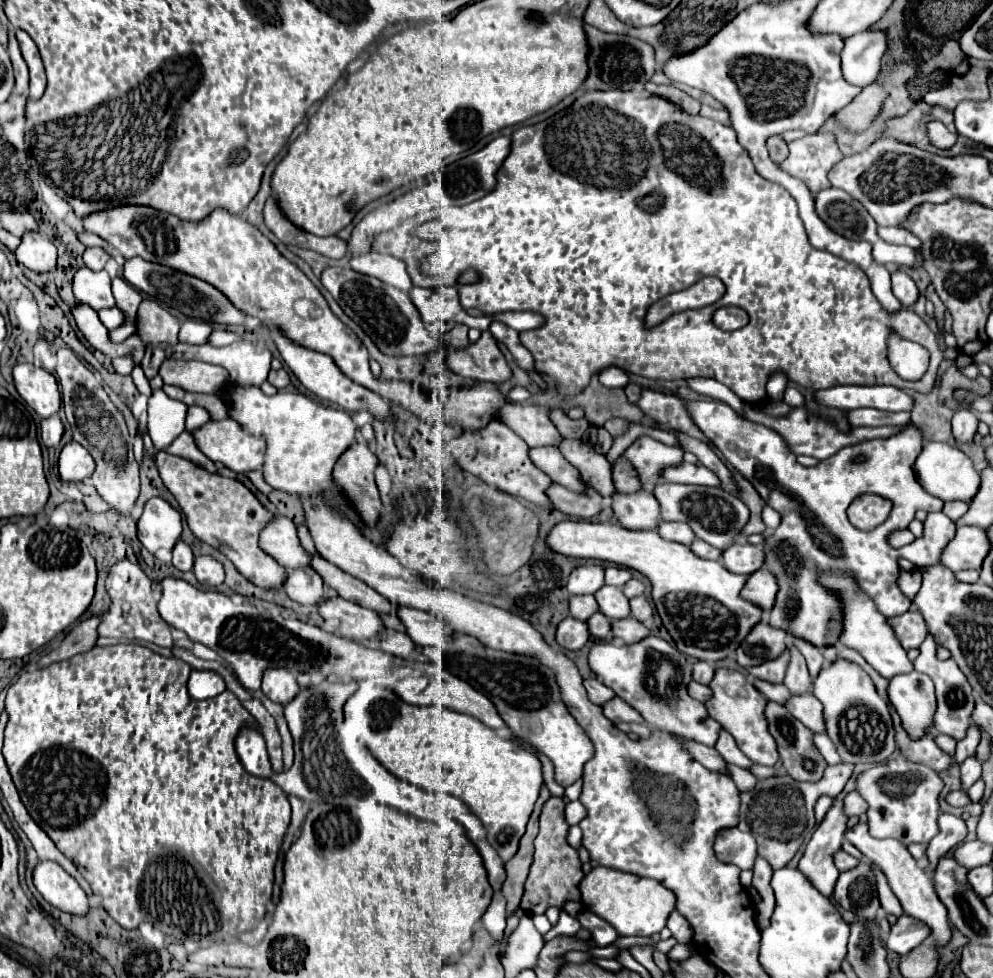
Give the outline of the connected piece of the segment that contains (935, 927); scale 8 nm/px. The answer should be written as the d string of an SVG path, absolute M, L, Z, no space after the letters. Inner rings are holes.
M859 822L859 824L855 824L853 828L849 828L849 830L845 832L845 838L847 838L853 846L857 846L857 848L863 852L863 856L865 856L869 862L873 862L875 866L879 866L879 870L887 876L887 880L889 880L889 884L891 884L895 896L897 896L899 902L903 904L905 914L909 914L909 916L913 916L913 918L925 922L925 924L931 928L929 940L933 942L933 946L945 946L945 944L951 940L947 910L943 908L943 904L941 904L941 900L939 900L939 896L937 896L937 892L935 892L933 878L913 860L913 856L909 854L907 846L901 844L901 842L897 842L897 840L893 840L893 838L885 838L885 840L873 838L873 836L869 834L867 822Z

